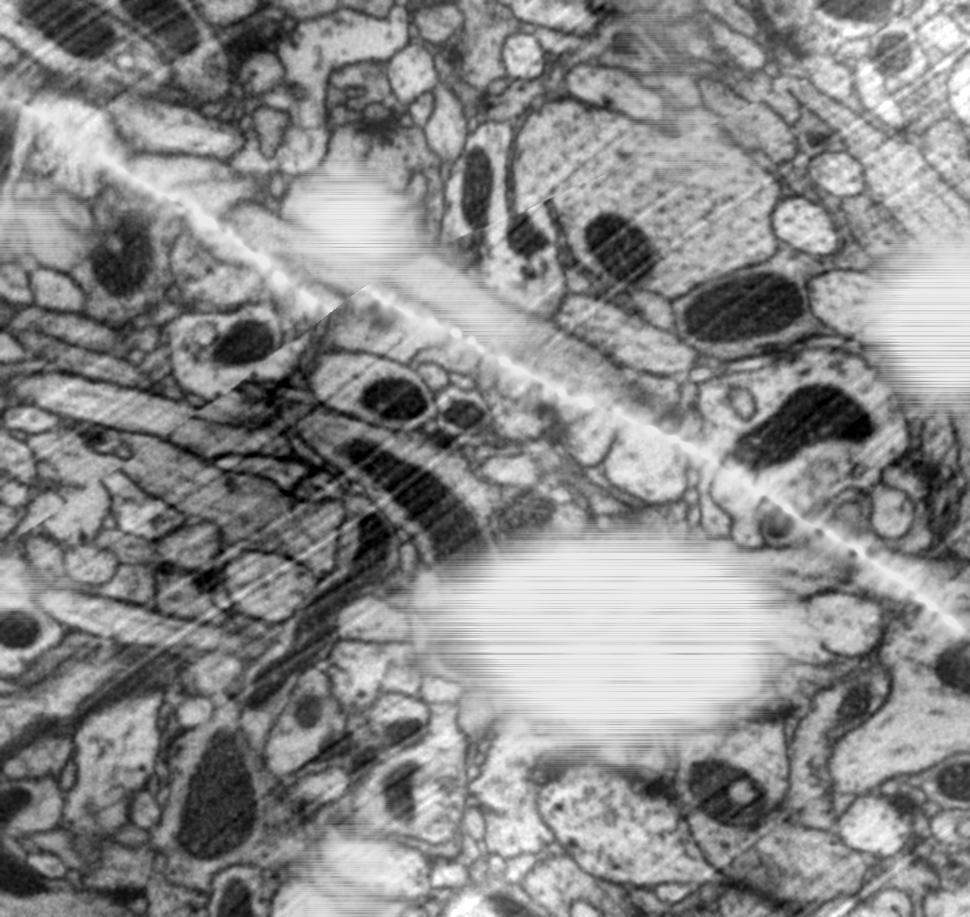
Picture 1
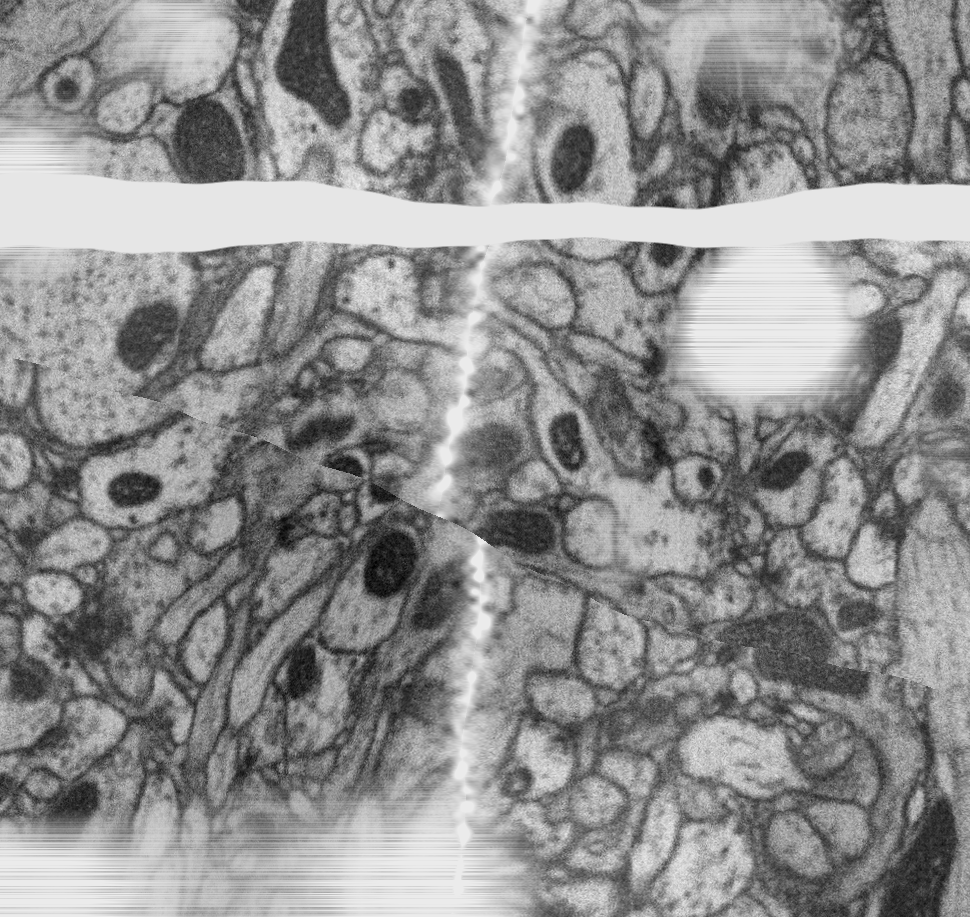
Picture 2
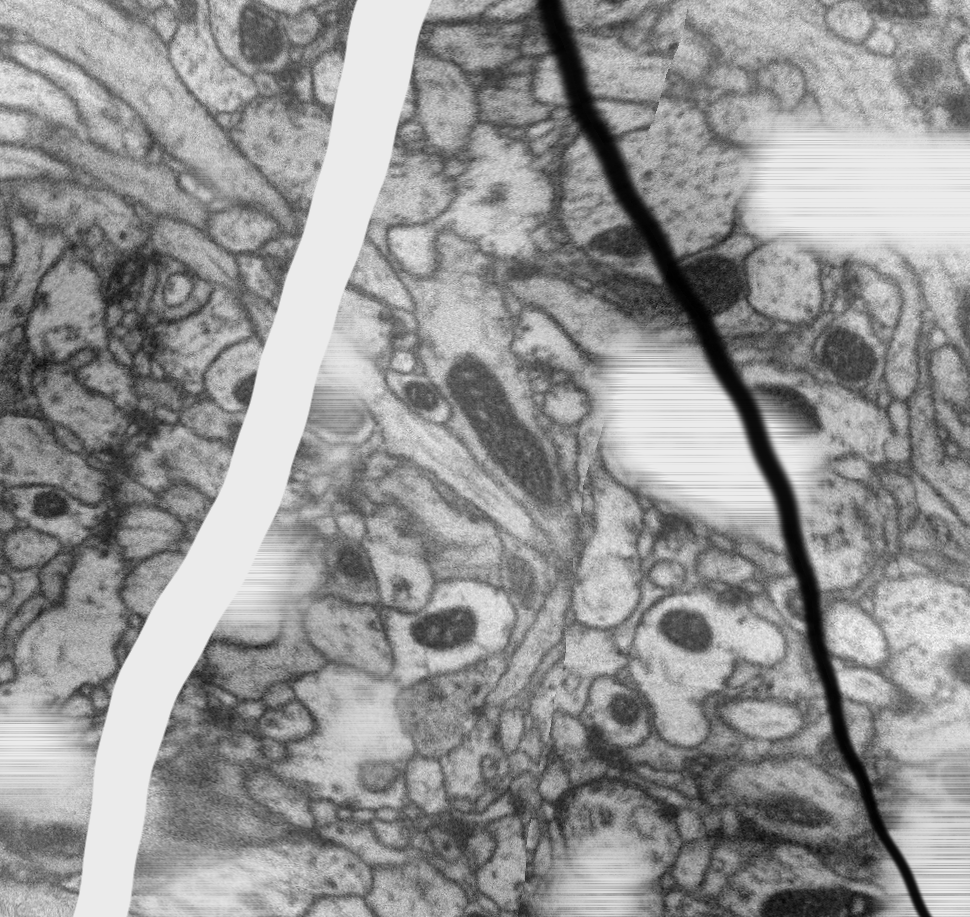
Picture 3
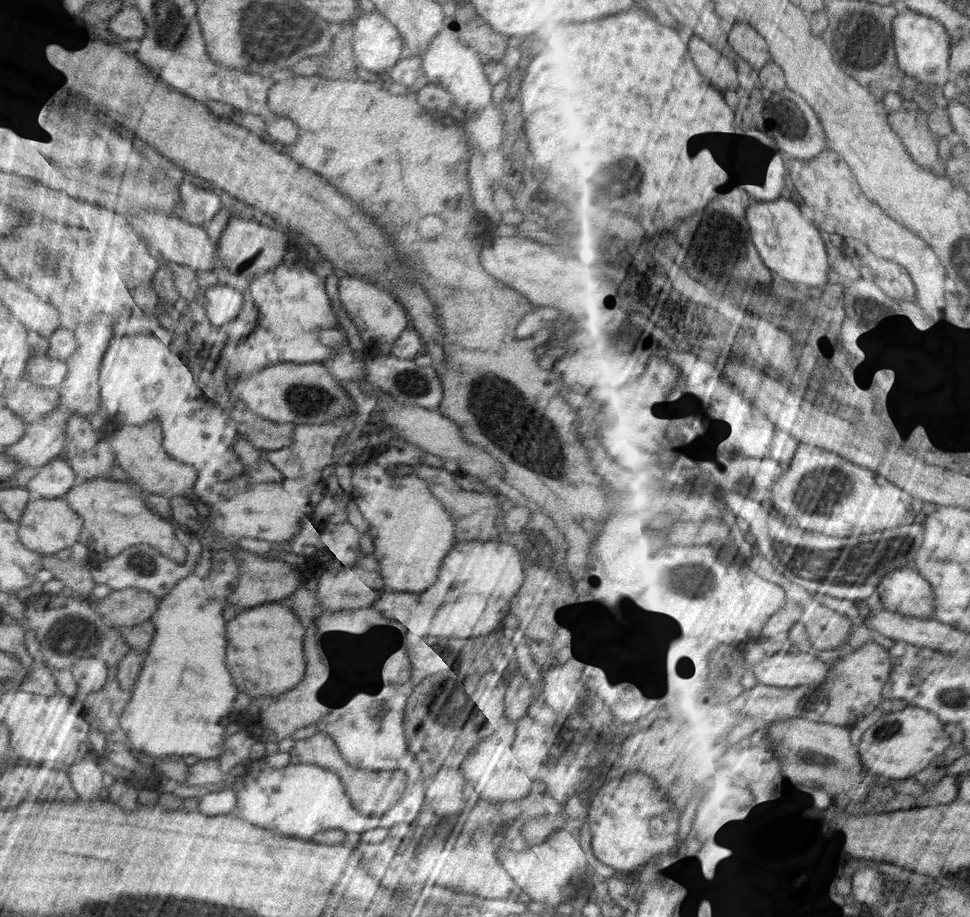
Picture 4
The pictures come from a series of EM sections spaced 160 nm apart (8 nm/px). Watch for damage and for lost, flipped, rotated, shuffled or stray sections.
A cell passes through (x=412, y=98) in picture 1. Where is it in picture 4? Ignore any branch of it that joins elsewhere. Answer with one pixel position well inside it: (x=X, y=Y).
(x=379, y=45)

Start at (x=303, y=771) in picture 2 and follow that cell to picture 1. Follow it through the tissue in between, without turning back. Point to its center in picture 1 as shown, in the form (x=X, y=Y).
(x=158, y=364)

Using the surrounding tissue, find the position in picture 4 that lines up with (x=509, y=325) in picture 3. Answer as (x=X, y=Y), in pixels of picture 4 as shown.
(x=510, y=303)

